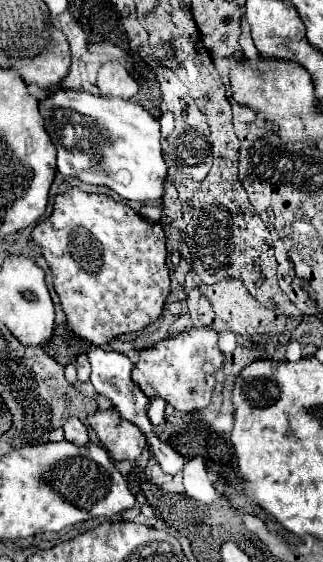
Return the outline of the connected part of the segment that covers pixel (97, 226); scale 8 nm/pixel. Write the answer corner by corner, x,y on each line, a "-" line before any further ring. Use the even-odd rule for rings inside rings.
79,188
55,196
53,208
53,214
33,228
31,240
41,248
53,272
67,328
77,338
103,346
119,334
137,332
155,322
169,296
161,224
147,222
133,208
107,194
87,194

